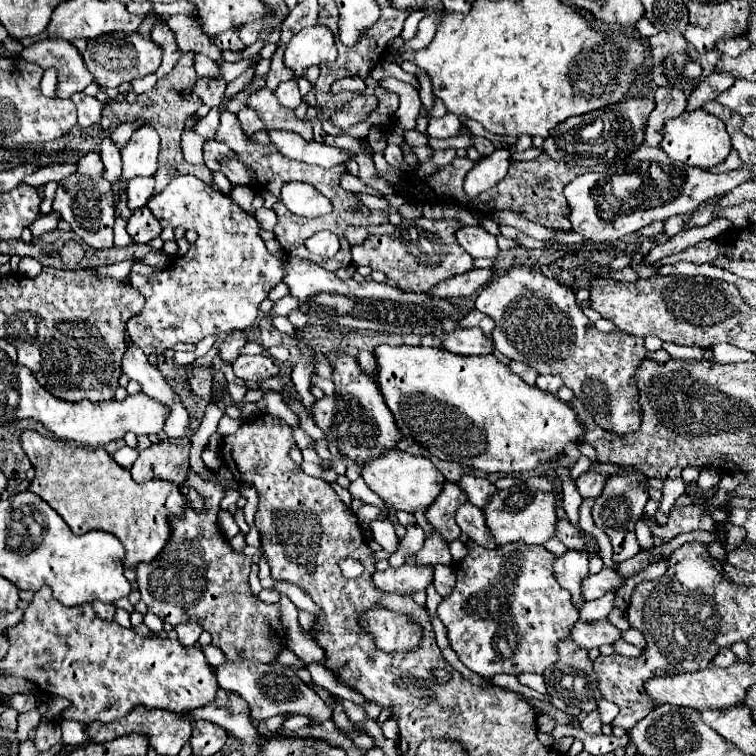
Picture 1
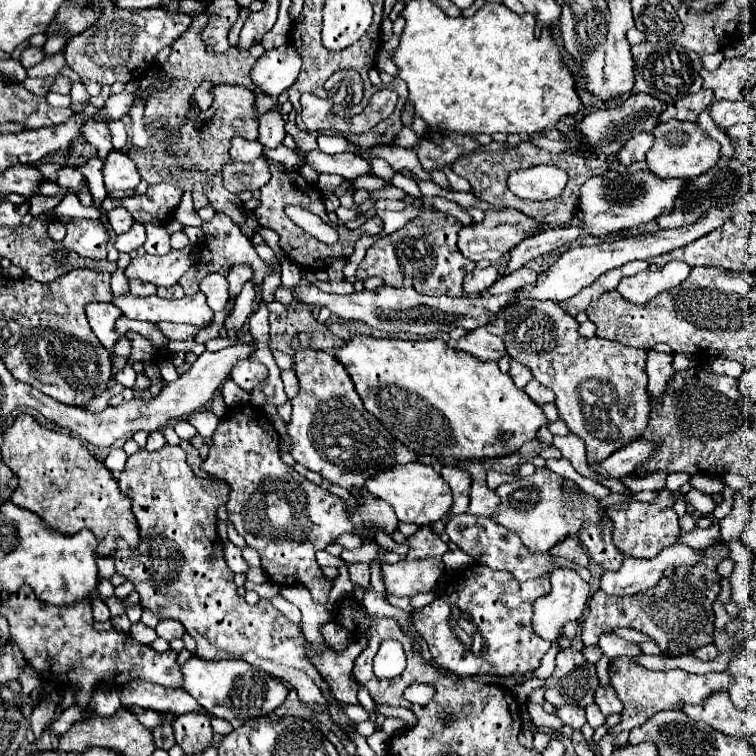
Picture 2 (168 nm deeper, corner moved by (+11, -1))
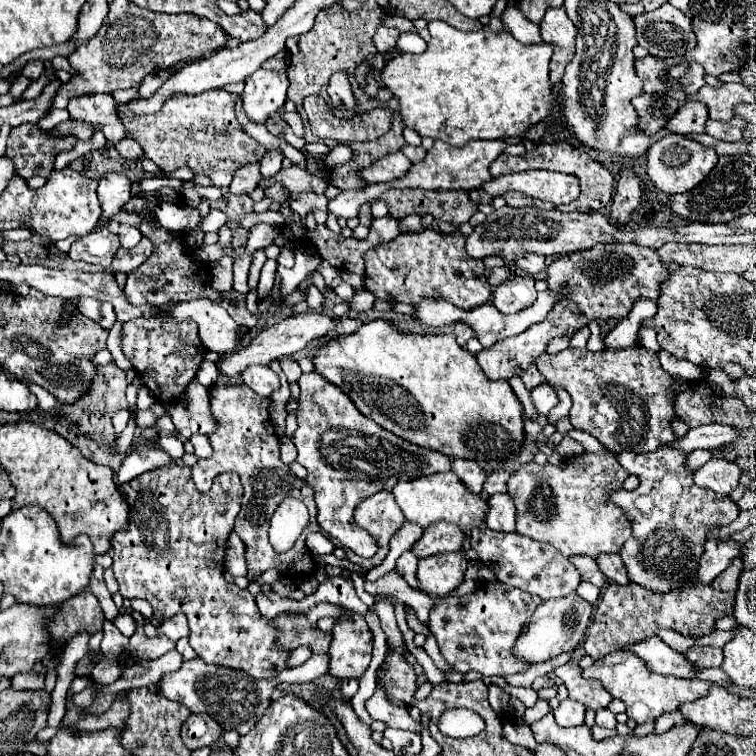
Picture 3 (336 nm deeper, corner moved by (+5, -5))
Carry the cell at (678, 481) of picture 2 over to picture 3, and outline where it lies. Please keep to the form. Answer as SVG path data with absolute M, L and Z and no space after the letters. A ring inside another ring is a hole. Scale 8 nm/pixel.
M710 459L704 467L700 467L694 473L694 483L698 487L712 489L720 495L730 495L734 489L738 489L740 469L738 465L726 461L726 459Z

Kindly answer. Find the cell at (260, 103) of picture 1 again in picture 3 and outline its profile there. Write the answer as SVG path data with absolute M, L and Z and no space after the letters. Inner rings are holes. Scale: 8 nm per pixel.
M210 89L198 95L174 97L166 101L166 105L158 113L132 117L122 123L126 131L130 131L128 135L144 149L144 155L150 157L162 171L172 173L186 165L194 175L210 177L214 187L228 189L234 169L240 169L246 163L260 161L266 151L258 141L244 133L242 125L236 119L236 101L236 93Z

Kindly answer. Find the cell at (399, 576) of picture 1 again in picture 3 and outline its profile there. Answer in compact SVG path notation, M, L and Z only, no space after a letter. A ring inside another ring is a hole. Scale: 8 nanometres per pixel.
M462 551L444 553L438 557L428 557L418 561L416 579L422 591L434 597L442 597L460 585L464 579L468 559Z

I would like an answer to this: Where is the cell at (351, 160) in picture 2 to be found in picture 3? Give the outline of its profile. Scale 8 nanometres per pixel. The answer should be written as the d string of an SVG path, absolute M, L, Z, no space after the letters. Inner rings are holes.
M396 151L396 153L390 153L378 161L374 161L372 165L360 169L360 177L366 181L366 183L378 183L378 181L392 181L396 177L402 177L408 167L412 163L406 159L406 155L402 151Z

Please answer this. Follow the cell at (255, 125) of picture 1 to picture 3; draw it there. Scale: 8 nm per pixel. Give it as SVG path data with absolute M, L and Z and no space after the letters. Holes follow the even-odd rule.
M246 163L234 173L234 179L228 189L230 189L230 193L236 193L236 195L240 195L240 193L248 195L254 191L254 187L258 185L260 179L262 179L260 163Z

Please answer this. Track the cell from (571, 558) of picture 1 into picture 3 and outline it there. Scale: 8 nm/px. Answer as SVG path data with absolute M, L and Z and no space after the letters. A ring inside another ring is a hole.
M576 591L566 597L548 599L534 611L530 621L524 625L518 641L514 643L514 653L524 661L542 663L542 661L548 661L548 659L564 653L564 651L570 651L586 635L590 617L592 617L592 605L586 599L582 599Z

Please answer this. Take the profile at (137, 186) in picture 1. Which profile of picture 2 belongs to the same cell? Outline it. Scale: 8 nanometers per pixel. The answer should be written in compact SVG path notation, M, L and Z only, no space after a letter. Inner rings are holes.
M112 209L108 211L108 223L116 235L122 235L128 231L128 227L132 227L134 219L126 209Z

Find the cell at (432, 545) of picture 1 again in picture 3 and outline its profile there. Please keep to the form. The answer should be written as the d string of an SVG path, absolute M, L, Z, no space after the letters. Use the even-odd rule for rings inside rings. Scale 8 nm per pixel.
M438 521L424 529L424 535L412 547L412 551L420 559L432 557L438 553L454 553L454 551L460 551L462 541L464 541L464 533L458 527Z

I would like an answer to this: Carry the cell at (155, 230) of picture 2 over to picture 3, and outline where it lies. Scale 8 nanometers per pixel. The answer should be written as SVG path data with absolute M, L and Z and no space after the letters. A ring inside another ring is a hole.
M120 211L113 217L113 221L120 223L126 223L126 225L134 225L134 227L140 227L142 225L142 217L138 213L128 213L126 211Z

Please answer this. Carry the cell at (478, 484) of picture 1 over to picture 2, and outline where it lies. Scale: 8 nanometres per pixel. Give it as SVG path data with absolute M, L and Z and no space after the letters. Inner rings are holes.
M478 481L472 483L470 509L468 509L472 515L492 517L492 513L498 509L498 505L500 505L500 497L496 495L496 491L488 489L486 485L480 485Z

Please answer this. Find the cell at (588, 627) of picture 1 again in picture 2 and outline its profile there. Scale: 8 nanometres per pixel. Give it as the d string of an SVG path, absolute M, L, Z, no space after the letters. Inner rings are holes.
M606 633L600 637L600 649L602 653L608 657L608 659L616 659L616 657L640 657L642 651L638 647L638 643L632 643L632 641L626 641L614 633Z

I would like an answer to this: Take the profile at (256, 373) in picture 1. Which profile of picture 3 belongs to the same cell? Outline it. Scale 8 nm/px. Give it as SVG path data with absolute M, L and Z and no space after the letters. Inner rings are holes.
M252 365L248 369L244 369L242 373L242 379L244 383L256 391L260 397L270 397L278 387L280 387L280 381L278 381L278 375L270 369L270 367L260 367L260 365Z

